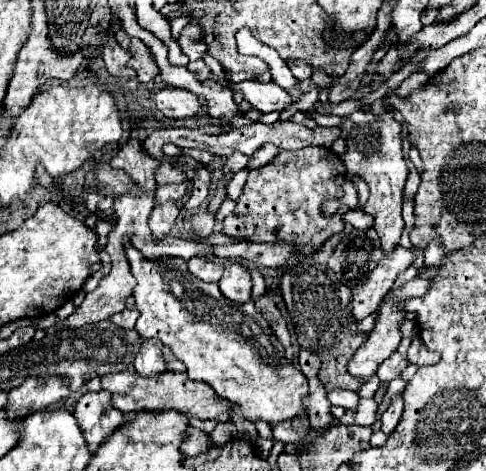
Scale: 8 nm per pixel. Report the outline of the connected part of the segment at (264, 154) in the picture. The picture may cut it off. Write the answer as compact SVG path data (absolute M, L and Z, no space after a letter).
M265 144L263 148L259 148L259 150L253 154L253 158L249 160L247 168L253 170L253 168L257 168L257 166L265 166L265 164L271 162L277 154L279 154L279 150L277 150L273 144Z

